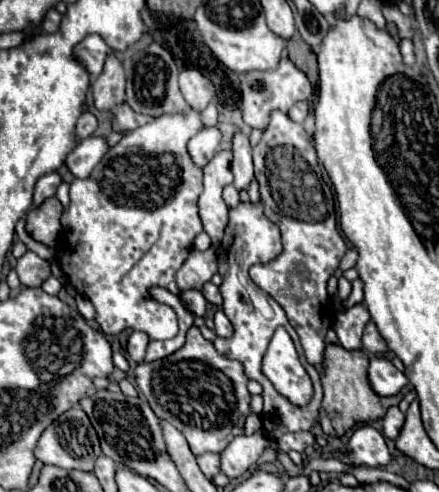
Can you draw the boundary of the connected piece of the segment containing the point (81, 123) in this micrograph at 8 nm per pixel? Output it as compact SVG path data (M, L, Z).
M85 111L85 113L79 117L79 121L77 121L77 139L81 141L81 139L89 137L95 129L97 129L97 119L95 119L95 115L93 115L91 111Z

